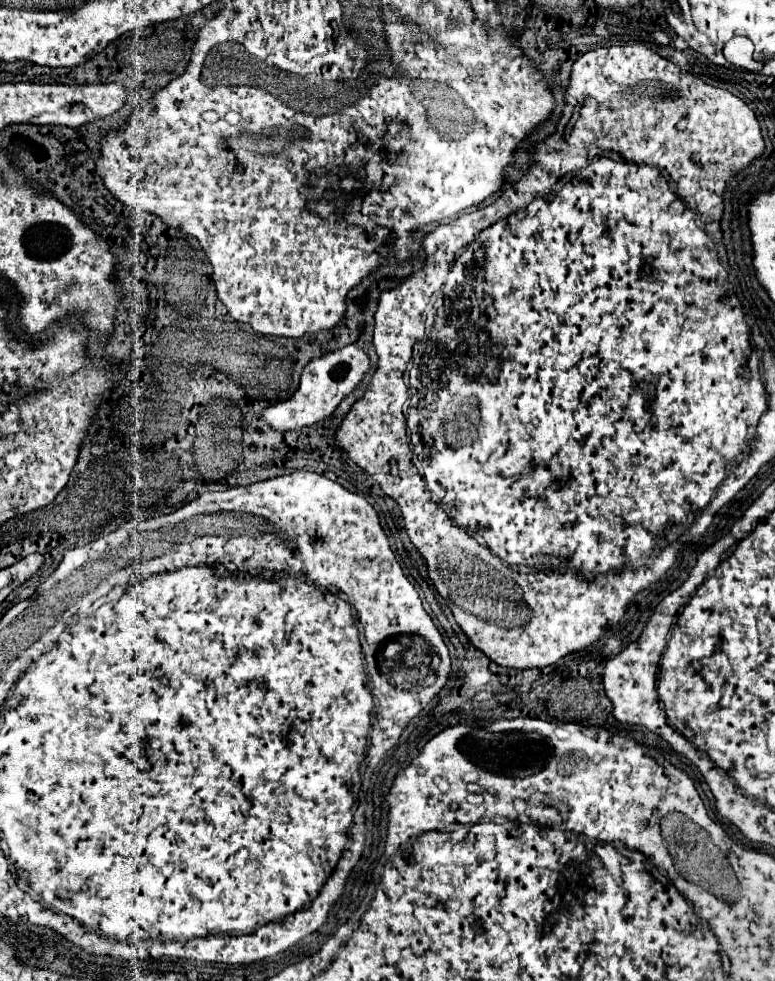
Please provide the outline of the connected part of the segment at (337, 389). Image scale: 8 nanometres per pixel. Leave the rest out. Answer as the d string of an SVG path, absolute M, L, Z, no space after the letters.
M347 345L343 349L337 351L329 351L323 353L317 359L311 359L301 375L301 383L299 389L293 393L291 399L287 401L279 401L267 409L263 409L261 419L271 425L277 431L293 431L293 429L303 429L309 425L315 425L317 421L329 419L335 409L339 407L339 403L355 391L355 387L363 381L363 377L367 375L367 371L371 369L371 359L369 355L359 349L357 345Z

